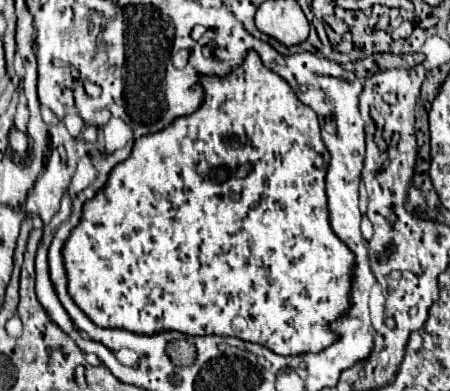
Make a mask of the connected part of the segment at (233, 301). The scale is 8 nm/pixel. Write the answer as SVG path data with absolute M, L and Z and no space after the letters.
M254 51L248 53L244 63L232 71L228 77L202 77L206 89L206 99L202 107L186 117L178 117L170 127L160 133L144 135L136 139L130 157L114 167L110 179L94 199L86 201L80 225L70 233L62 257L68 273L68 293L76 305L100 327L118 327L132 333L158 333L176 329L186 335L234 335L244 341L260 343L278 355L300 355L316 353L336 341L330 331L330 323L340 319L350 303L350 283L352 283L352 261L350 249L334 235L328 223L326 205L326 169L330 153L320 137L316 113L302 105L292 91L292 87L274 71L266 69Z

